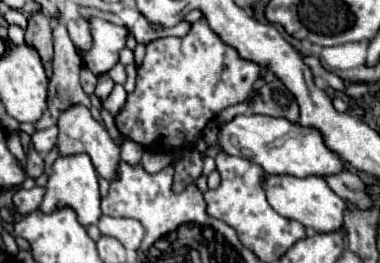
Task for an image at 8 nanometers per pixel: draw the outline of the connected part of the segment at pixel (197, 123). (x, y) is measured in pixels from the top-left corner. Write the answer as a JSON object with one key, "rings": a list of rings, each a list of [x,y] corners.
{"rings":[[[202,17],[192,24],[190,32],[184,38],[160,38],[146,46],[146,58],[136,76],[136,88],[132,94],[128,94],[126,104],[114,118],[116,128],[124,138],[138,142],[144,150],[172,152],[184,146],[190,148],[212,118],[216,118],[224,108],[240,104],[250,96],[252,84],[258,80],[258,76],[260,66],[238,58],[236,50],[226,48],[226,44],[210,30],[206,18]]]}

